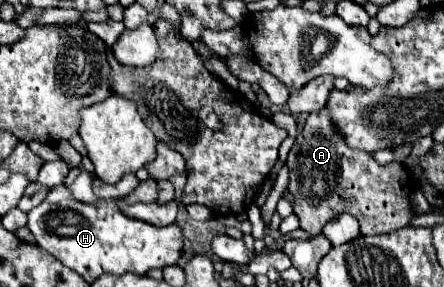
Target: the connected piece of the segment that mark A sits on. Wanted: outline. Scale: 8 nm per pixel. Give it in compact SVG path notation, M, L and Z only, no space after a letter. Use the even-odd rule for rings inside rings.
M328 108L308 116L304 130L296 136L288 154L286 166L290 170L288 192L294 196L294 214L300 228L310 236L318 236L324 224L342 212L352 214L360 222L360 232L364 236L398 230L408 226L415 216L406 192L406 188L415 188L415 182L408 176L407 168L398 162L380 166L372 160L372 154L348 148L344 138L336 134L336 128L328 118ZM400 183L409 184L406 187Z

